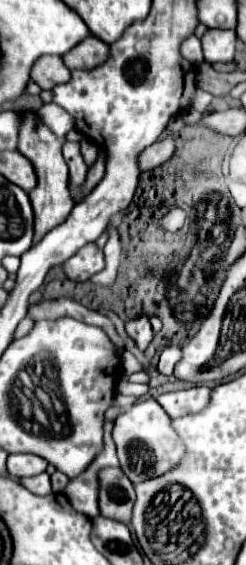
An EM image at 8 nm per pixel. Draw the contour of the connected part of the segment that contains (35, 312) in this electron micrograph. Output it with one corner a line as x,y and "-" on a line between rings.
52,299
52,301
44,301
44,303
36,303
36,305
30,305
28,309
28,315
34,319
34,321
40,321
40,319
60,319
60,317
74,317
78,321
84,321
88,325
94,325
94,327
100,327
108,339
118,347
118,349
124,349
124,341
120,339
120,335
116,333
114,329
114,323
98,313
98,311
92,311
92,309
86,309
84,305
72,301
72,299

